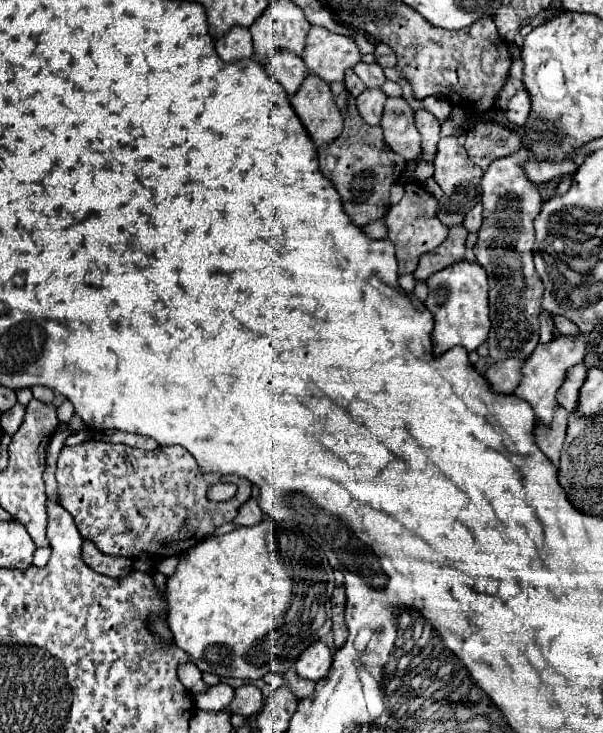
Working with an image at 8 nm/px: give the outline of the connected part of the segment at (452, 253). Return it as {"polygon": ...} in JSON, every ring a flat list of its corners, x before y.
{"polygon":[[463,225,451,227,447,239,437,249,433,249,431,253,425,253,419,259,419,267,413,273,415,279,425,283,425,279,429,275,433,275,433,273,449,267,451,263,461,261,463,255,465,255,465,237,467,237,467,231,465,231]]}

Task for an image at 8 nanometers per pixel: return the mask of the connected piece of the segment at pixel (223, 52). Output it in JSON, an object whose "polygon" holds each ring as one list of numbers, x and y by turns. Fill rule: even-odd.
{"polygon":[[233,27,225,37,221,37,215,43,215,49,217,49,217,55,225,63,235,63,235,61,251,57,253,55,253,41,251,41,249,29]]}

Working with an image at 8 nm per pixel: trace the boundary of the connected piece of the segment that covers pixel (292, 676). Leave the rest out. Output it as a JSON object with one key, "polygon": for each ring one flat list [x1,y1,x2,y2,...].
{"polygon":[[295,671,283,673,283,679,289,683,289,689,293,689,293,693,295,693,297,699,309,697,309,695,315,691,315,683,309,681,309,679,301,679]]}

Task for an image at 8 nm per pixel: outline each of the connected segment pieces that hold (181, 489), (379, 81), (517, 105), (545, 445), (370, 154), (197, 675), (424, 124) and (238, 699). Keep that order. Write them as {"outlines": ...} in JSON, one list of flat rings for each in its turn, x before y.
{"outlines":[[[95,439,83,441,73,447,63,447,55,473,59,505,71,513,83,539,93,541,99,551,111,557,137,559,141,553,147,553,151,561,177,557,189,551,203,539,211,537,225,521,229,523,237,517,239,507,251,497,251,483,237,475,229,475,227,481,237,485,237,497,229,499,227,503,215,503,207,499,207,487,211,483,217,483,219,477,221,475,203,475,193,455,181,445,143,451,129,445,103,443]],[[357,63,355,67,353,67,353,71,355,71,355,75,371,89,371,87,381,87,383,83,385,83,385,75,383,75,383,69,377,65,377,63,371,63,371,65,367,65,367,63]],[[517,91,511,99,509,99,509,105,507,105,507,119,521,127,529,117,529,95,527,91]],[[555,407,555,415,553,415,551,427,545,427,545,425,537,425,535,427,535,443,539,445,539,449,545,453,545,457,555,467,559,463,559,453,561,453,563,441,565,441,567,415,569,413,563,407]],[[349,97,345,113,345,129,339,139,319,149,319,171,337,187,341,195,343,211,353,225,363,227,371,221,383,219,389,209,389,189,401,177,405,169,405,159,393,153,385,141,381,127,367,125,355,109,355,99]],[[181,663,177,667,177,675,179,681,191,691,191,693,201,693,207,689,207,685,201,679,201,671,197,667,193,667,193,663]],[[417,111,415,113,415,125,421,133,421,161,425,163,433,163,435,153,437,153,437,141,439,141,439,131,441,131,441,123,435,115,431,115,429,111]],[[243,685,235,689,233,701,225,707,227,713,239,713,243,717,251,717,263,709,261,691,255,685]]]}

